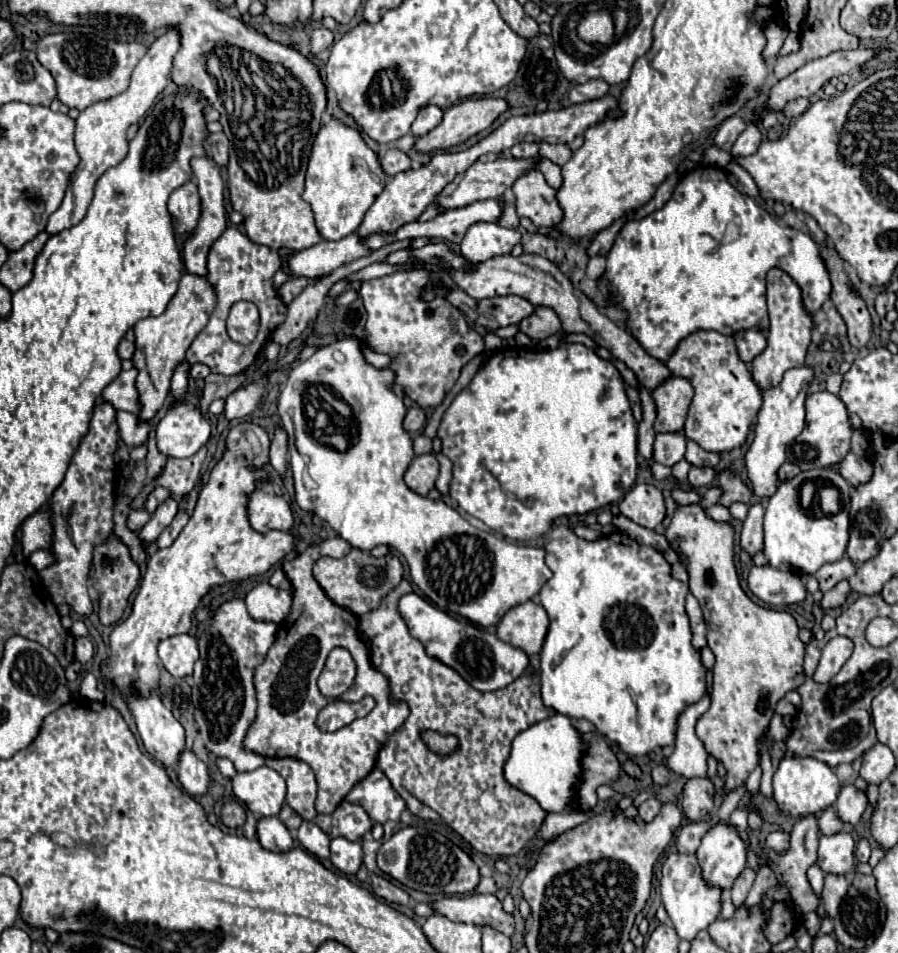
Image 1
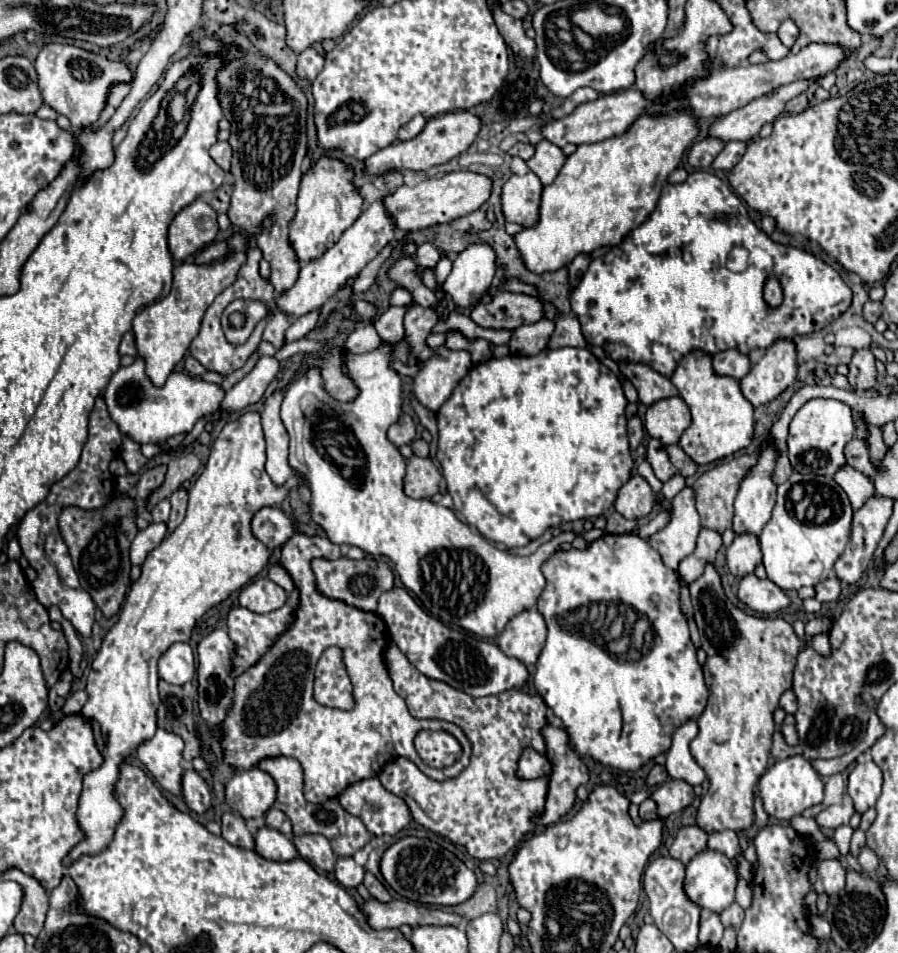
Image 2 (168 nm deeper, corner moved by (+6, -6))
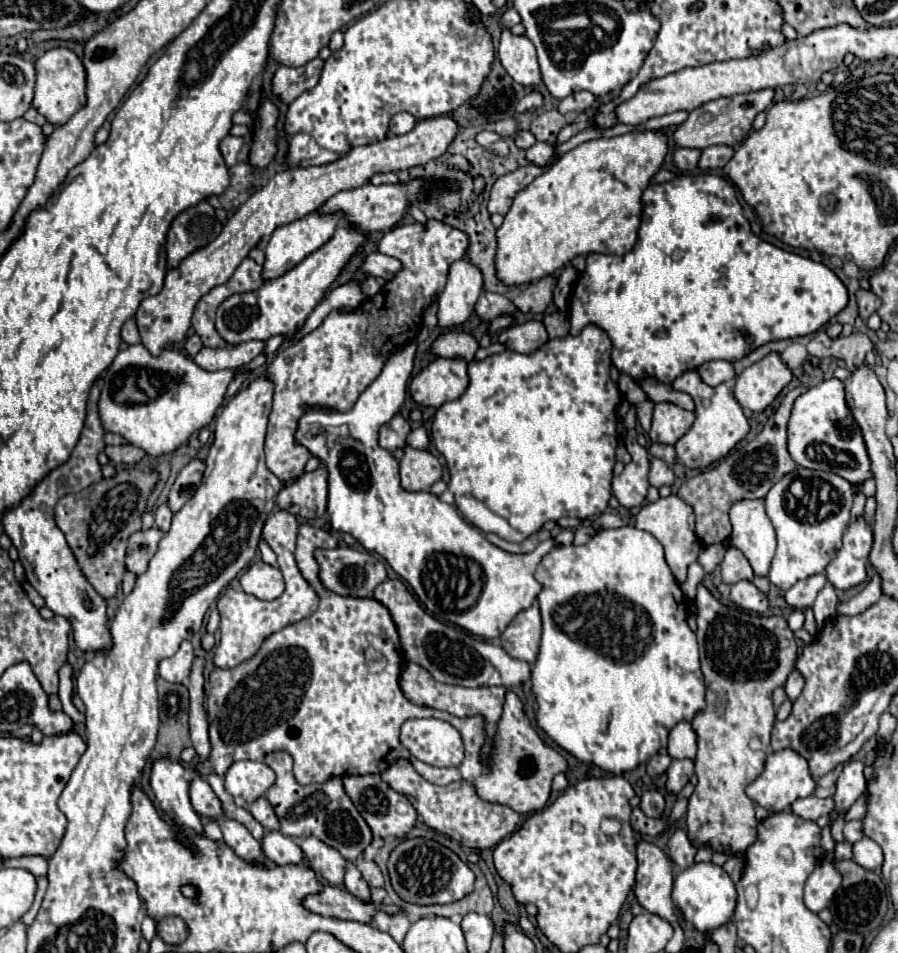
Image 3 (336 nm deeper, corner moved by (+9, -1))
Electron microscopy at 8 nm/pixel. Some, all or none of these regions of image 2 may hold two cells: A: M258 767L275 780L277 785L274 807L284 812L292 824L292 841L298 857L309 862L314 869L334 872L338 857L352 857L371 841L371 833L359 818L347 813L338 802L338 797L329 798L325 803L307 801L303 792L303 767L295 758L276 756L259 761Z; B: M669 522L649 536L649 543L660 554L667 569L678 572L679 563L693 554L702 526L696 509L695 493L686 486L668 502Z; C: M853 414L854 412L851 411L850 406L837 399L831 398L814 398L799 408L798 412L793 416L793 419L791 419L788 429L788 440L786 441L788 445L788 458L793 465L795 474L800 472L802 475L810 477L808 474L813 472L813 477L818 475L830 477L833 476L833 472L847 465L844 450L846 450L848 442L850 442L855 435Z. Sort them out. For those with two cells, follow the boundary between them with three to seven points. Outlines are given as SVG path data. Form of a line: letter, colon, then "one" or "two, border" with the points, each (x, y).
A: two, border (293, 836), (305, 833), (320, 833), (330, 844), (332, 852), (337, 857)
B: one
C: one

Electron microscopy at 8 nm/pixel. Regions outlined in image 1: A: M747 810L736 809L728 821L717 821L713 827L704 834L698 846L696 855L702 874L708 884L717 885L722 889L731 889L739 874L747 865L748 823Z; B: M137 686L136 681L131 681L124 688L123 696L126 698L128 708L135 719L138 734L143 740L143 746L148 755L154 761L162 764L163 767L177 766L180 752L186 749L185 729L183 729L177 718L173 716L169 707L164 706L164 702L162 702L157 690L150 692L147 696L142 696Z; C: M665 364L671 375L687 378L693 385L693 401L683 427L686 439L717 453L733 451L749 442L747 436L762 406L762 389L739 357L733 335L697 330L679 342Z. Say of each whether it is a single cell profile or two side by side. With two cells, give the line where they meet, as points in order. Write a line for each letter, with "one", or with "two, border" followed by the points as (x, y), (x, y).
A: two, border (727, 821), (737, 831), (746, 842)
B: one
C: one

